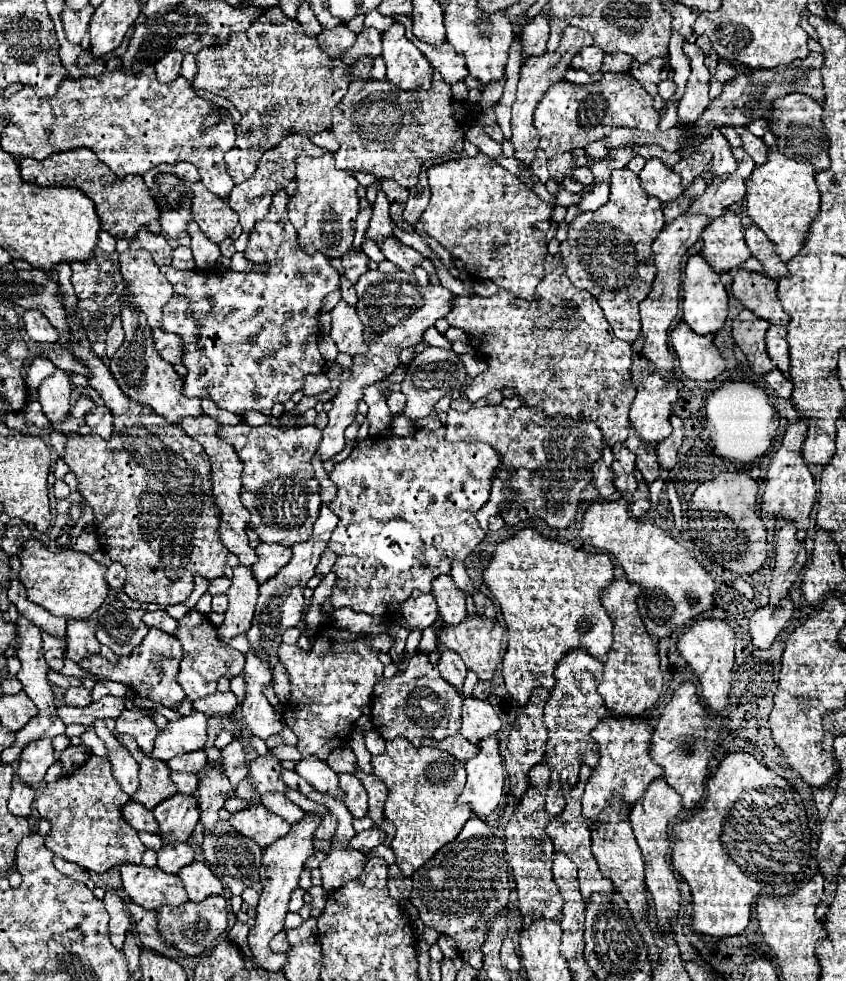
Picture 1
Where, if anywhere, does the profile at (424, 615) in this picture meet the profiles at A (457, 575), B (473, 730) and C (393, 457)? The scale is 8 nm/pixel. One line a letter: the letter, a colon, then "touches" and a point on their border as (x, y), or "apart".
A: apart
B: apart
C: touches (410, 596)

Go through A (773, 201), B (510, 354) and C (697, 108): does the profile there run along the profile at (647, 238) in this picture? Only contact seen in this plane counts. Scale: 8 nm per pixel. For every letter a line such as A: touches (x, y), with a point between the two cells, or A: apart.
A: apart
B: touches (596, 300)
C: apart

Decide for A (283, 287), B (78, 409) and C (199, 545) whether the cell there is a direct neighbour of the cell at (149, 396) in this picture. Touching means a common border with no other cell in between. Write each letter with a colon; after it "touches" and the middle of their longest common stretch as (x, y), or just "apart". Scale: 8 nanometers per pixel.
A: touches (187, 396)
B: apart
C: touches (134, 401)

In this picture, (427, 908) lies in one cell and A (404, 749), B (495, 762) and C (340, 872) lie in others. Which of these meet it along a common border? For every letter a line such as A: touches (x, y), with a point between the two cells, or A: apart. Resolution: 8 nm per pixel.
A: touches (442, 846)
B: touches (478, 816)
C: apart

